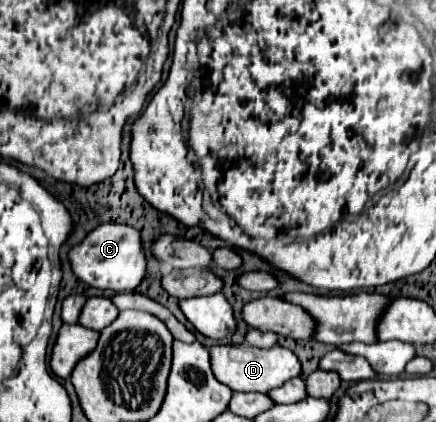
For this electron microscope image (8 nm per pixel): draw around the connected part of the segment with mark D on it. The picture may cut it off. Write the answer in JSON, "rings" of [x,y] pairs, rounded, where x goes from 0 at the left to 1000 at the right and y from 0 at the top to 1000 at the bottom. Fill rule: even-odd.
{"rings":[[[505,813],[505,818],[486,818],[477,832],[486,851],[486,884],[495,889],[495,898],[546,931],[573,931],[573,927],[615,931],[619,922],[642,917],[661,898],[688,889],[683,846],[670,841],[665,827],[642,818],[628,818],[619,827],[592,827],[569,813],[555,813],[555,818]]]}

